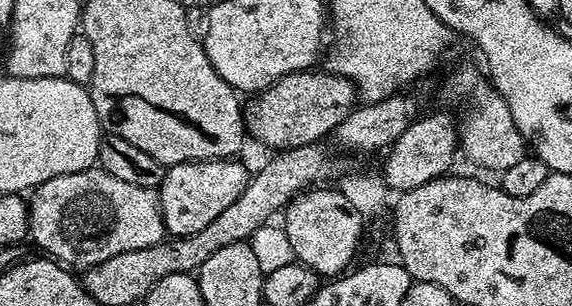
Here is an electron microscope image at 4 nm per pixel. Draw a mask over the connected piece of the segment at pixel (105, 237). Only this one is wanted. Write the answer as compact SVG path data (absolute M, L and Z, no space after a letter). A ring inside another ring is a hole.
M102 168L82 170L81 172L73 172L65 176L53 176L53 180L45 180L40 186L30 191L27 211L29 212L30 241L32 243L35 241L43 249L40 251L44 255L50 256L54 261L68 268L74 268L79 272L86 270L88 266L101 264L101 260L109 260L112 256L121 256L121 252L134 252L136 248L149 248L149 244L157 244L158 242L164 241L165 238L163 209L159 203L158 189L150 190L149 188L141 188L137 184L129 184L126 180L117 180L117 176L109 176L109 172L105 172Z

